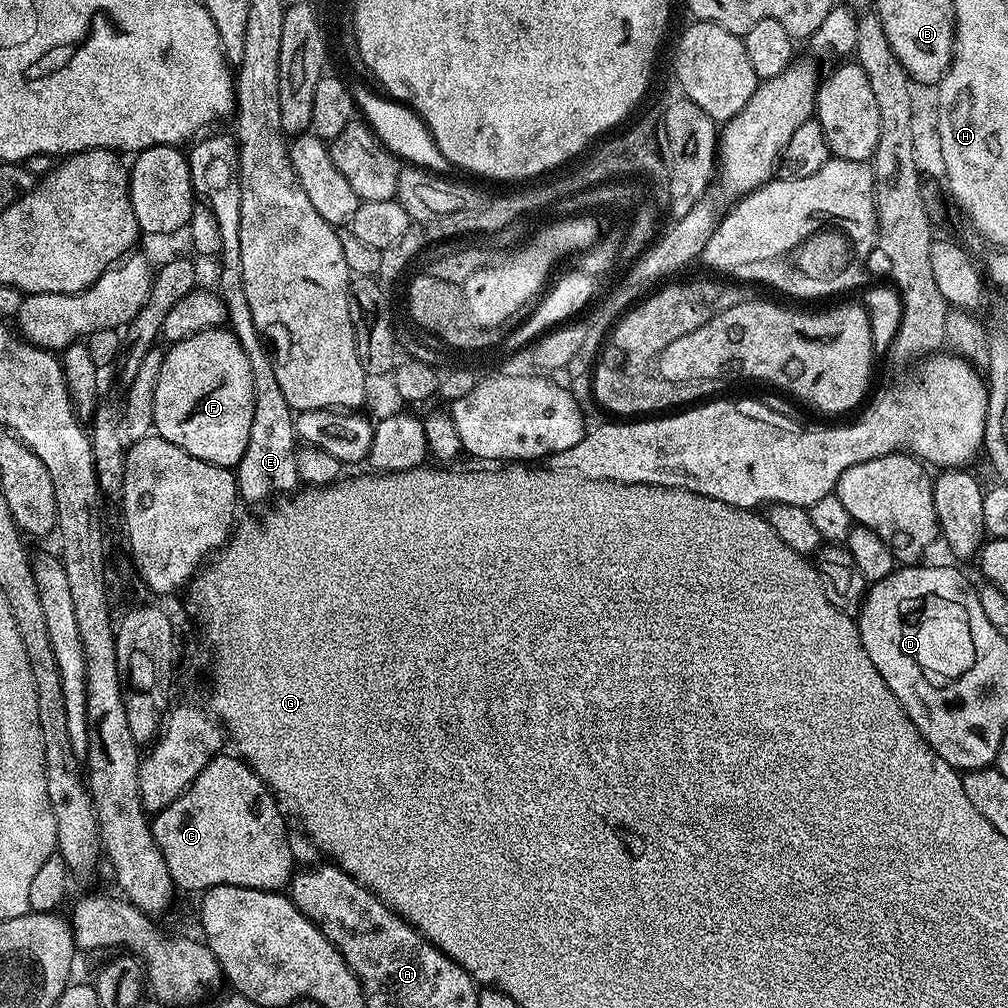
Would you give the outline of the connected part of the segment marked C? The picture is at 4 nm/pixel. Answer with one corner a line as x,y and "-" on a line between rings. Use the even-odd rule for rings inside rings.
213,755
209,759
208,765
201,770
198,778
194,778
194,782
184,791
177,800
170,802
170,806
166,806
158,813
151,817
150,823
152,833
154,834
154,842
158,846
158,850
162,850
162,858
166,858
166,870
170,870
170,878
173,884
181,893
196,892
195,894
203,894
209,888
218,886
219,884
229,884
230,886
246,886
254,890
262,890
263,892
279,892
287,889
292,883
292,874
294,871
294,861
290,854
290,846
288,845
289,825
284,825
286,819
285,813
276,802
276,797
272,795
268,789
268,784
261,776
249,766
239,755
232,756
216,756

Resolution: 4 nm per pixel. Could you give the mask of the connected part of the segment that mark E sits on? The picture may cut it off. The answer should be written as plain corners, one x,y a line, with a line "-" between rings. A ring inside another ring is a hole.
218,134
200,141
188,152
191,168
191,182
195,197
204,203
218,221
222,248
218,257
220,263
220,288
218,295
228,310
227,327
236,335
246,358
250,358
250,374
254,374
254,422
250,422
250,442
246,442
246,454
242,454
236,465
236,491
239,499
248,504
260,504
271,498
275,492
297,491
300,475
296,465
298,437
294,409
286,402
278,377
274,375
272,353
260,337
250,314
250,302
246,302
246,290
242,277
241,256
241,186
239,160
235,139

